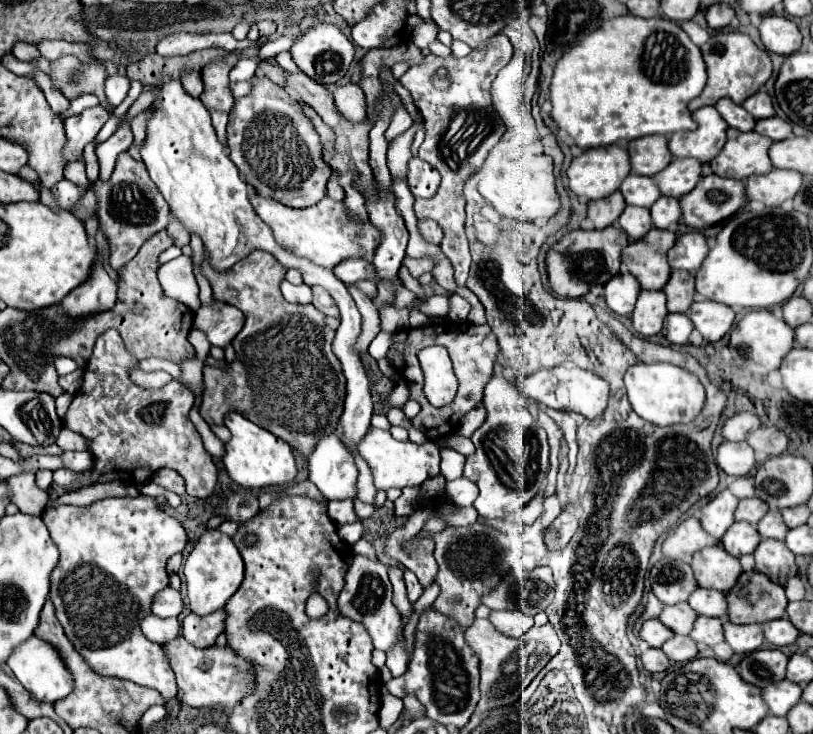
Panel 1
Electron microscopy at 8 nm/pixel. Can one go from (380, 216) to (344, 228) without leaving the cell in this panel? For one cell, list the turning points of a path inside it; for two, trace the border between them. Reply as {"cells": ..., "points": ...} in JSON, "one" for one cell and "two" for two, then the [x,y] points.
{"cells":"two","points":[[369,221],[372,223],[372,226],[375,227],[375,229],[377,229],[379,234],[379,240],[376,251],[374,252],[374,255],[370,258]]}

